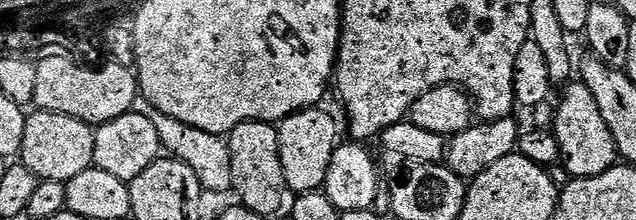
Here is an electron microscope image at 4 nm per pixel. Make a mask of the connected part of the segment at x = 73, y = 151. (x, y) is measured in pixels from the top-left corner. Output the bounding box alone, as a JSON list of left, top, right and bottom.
[20,110,95,184]

